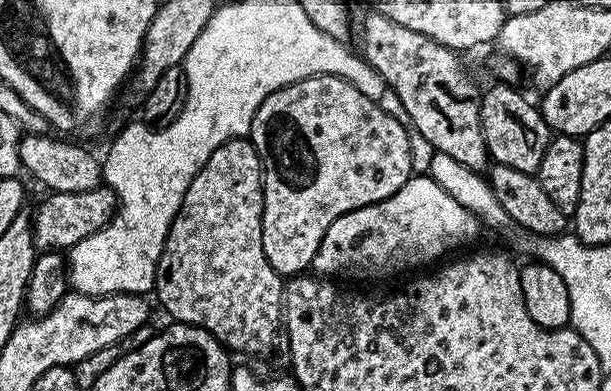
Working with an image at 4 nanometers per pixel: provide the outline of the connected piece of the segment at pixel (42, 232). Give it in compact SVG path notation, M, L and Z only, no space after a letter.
M106 187L93 191L48 192L47 198L33 209L31 230L35 232L35 247L39 251L69 251L81 239L89 239L97 231L110 225L119 208L115 192Z

